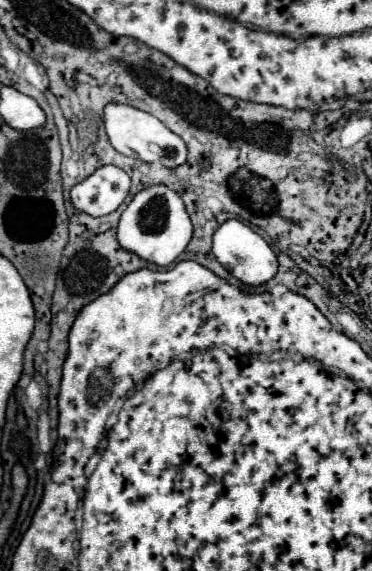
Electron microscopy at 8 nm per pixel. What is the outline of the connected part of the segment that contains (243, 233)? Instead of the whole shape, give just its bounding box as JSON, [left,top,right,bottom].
[212,219,278,287]

